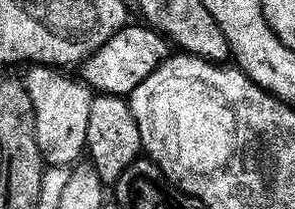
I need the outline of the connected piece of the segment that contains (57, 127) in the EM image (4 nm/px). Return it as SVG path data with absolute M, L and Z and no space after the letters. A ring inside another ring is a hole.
M34 65L29 69L31 71L24 75L24 82L32 97L36 145L40 145L43 164L69 168L77 164L86 151L91 88L81 78L61 75L63 72L57 66Z

